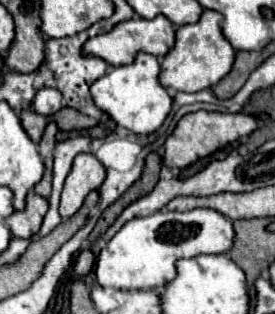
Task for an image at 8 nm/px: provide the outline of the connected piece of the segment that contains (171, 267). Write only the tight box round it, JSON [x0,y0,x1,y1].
[96,208,234,290]

